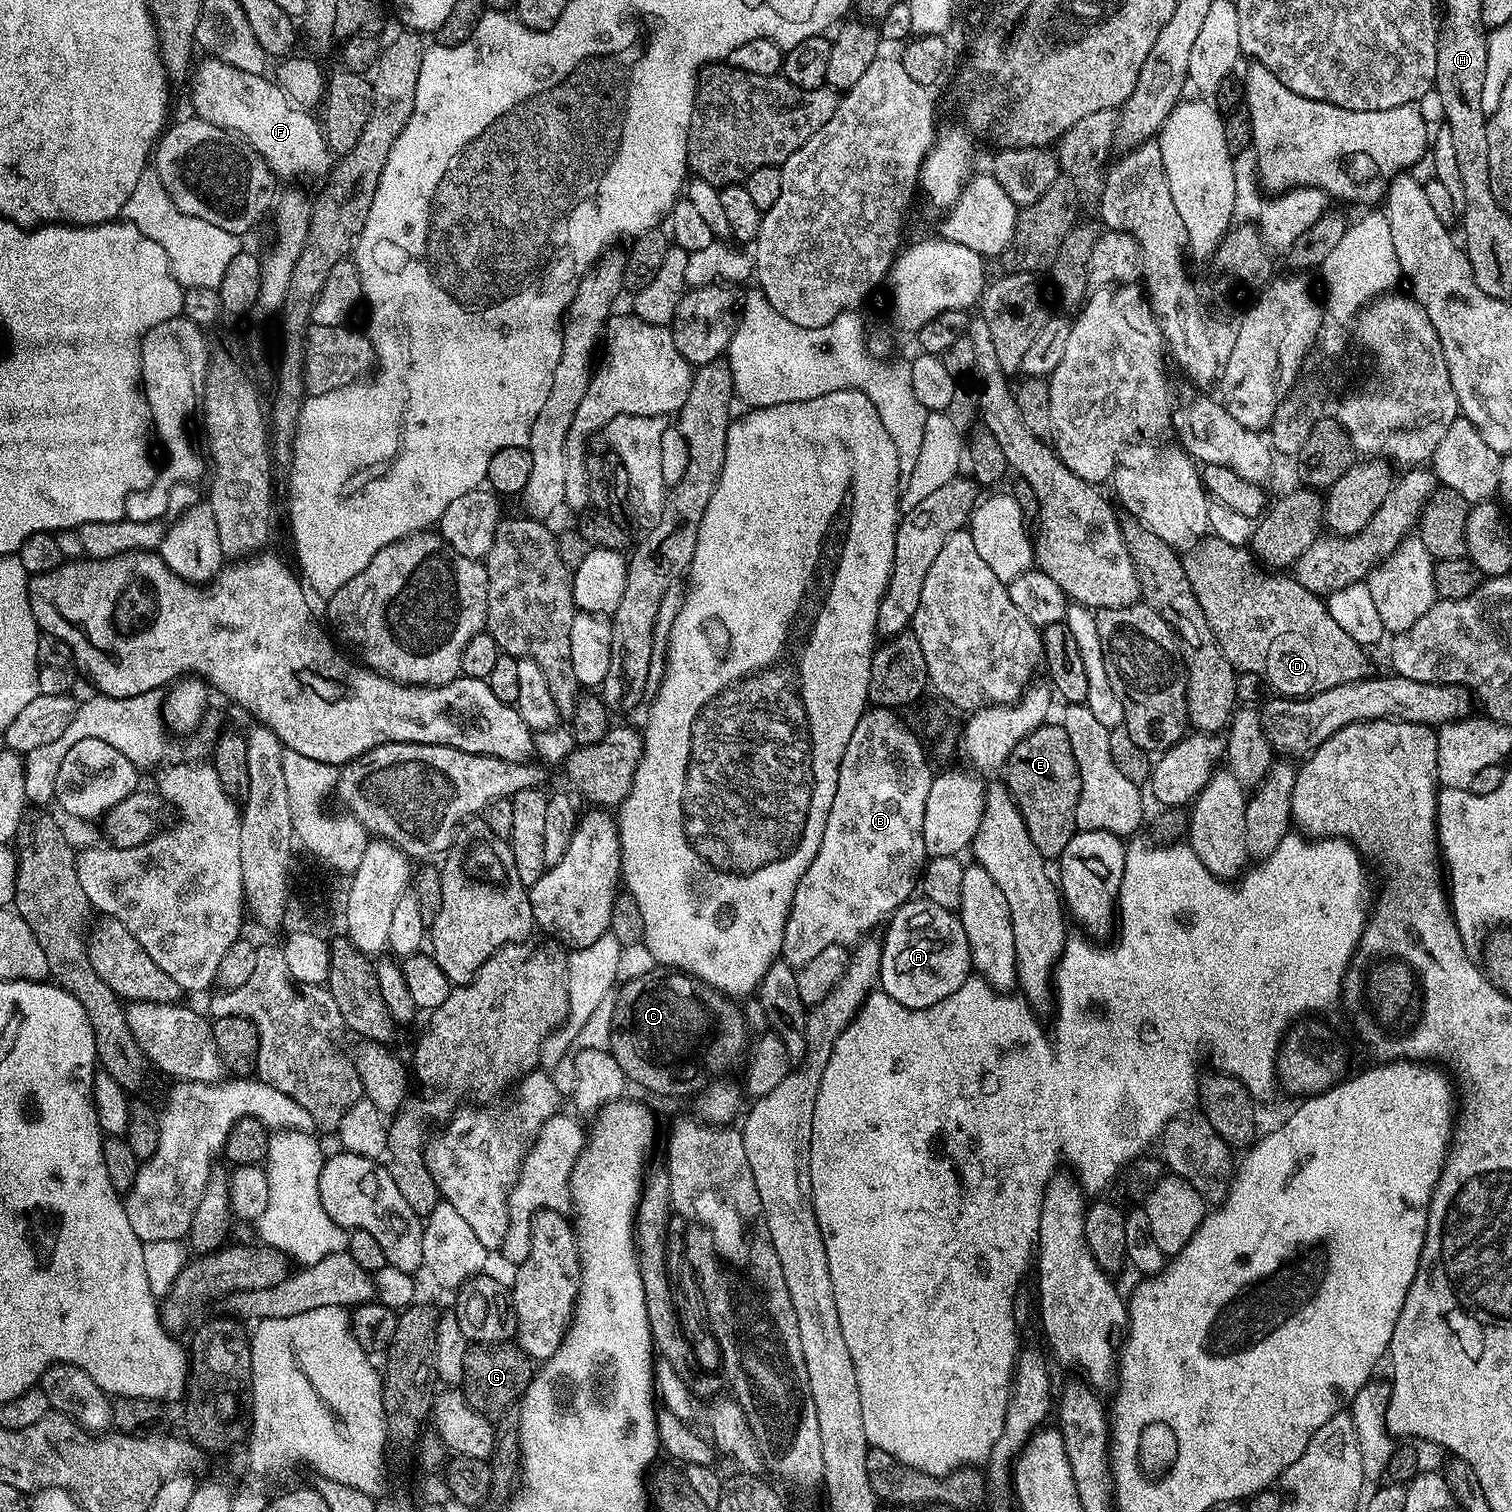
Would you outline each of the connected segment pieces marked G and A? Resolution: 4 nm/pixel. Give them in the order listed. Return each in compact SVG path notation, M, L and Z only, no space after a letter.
M515 1342L477 1344L469 1347L465 1356L465 1374L462 1383L464 1400L478 1415L499 1418L523 1397L533 1375L533 1361L529 1360L519 1344Z
M913 898L892 913L886 927L888 929L882 933L878 988L894 998L894 1002L907 1008L929 1008L942 1002L942 998L950 998L950 994L954 994L954 990L958 990L958 986L973 975L970 942L966 942L966 930L953 909L943 908L923 898Z

